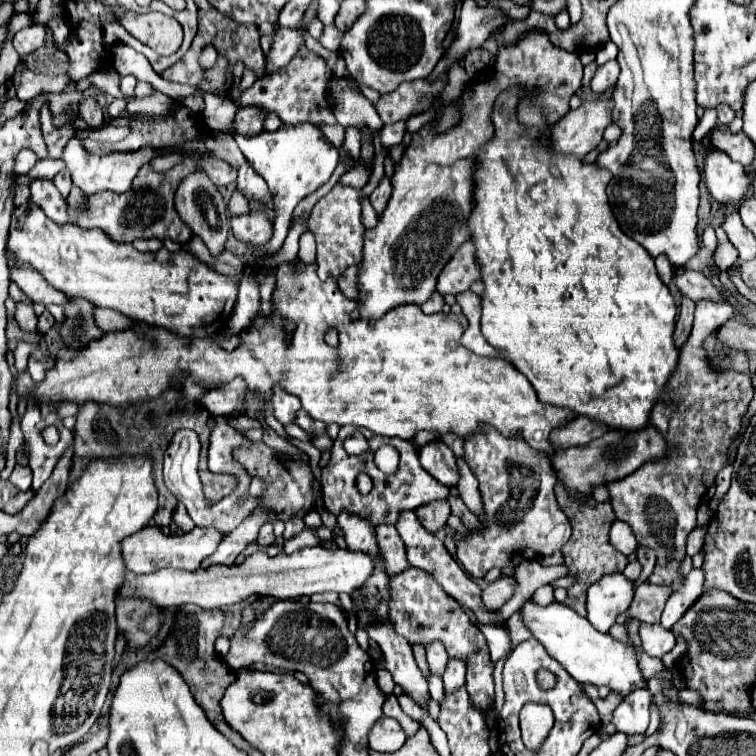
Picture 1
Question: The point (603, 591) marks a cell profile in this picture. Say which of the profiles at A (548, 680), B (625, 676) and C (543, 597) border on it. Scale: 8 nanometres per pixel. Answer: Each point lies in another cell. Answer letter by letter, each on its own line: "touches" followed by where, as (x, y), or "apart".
A: apart
B: touches (594, 626)
C: apart

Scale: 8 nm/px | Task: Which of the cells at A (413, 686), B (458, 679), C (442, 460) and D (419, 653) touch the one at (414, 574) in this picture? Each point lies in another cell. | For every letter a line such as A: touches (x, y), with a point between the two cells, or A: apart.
A: touches (396, 632)
B: touches (465, 667)
C: apart
D: touches (418, 644)

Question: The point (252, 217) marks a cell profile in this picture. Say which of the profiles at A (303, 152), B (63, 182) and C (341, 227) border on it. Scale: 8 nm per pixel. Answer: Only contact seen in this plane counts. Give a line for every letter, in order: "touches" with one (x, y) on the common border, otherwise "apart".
A: touches (272, 235)
B: apart
C: apart

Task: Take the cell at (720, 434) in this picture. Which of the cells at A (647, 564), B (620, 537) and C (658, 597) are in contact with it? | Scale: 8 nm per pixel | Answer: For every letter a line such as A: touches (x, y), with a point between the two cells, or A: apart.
A: touches (654, 554)
B: touches (630, 528)
C: touches (658, 586)

